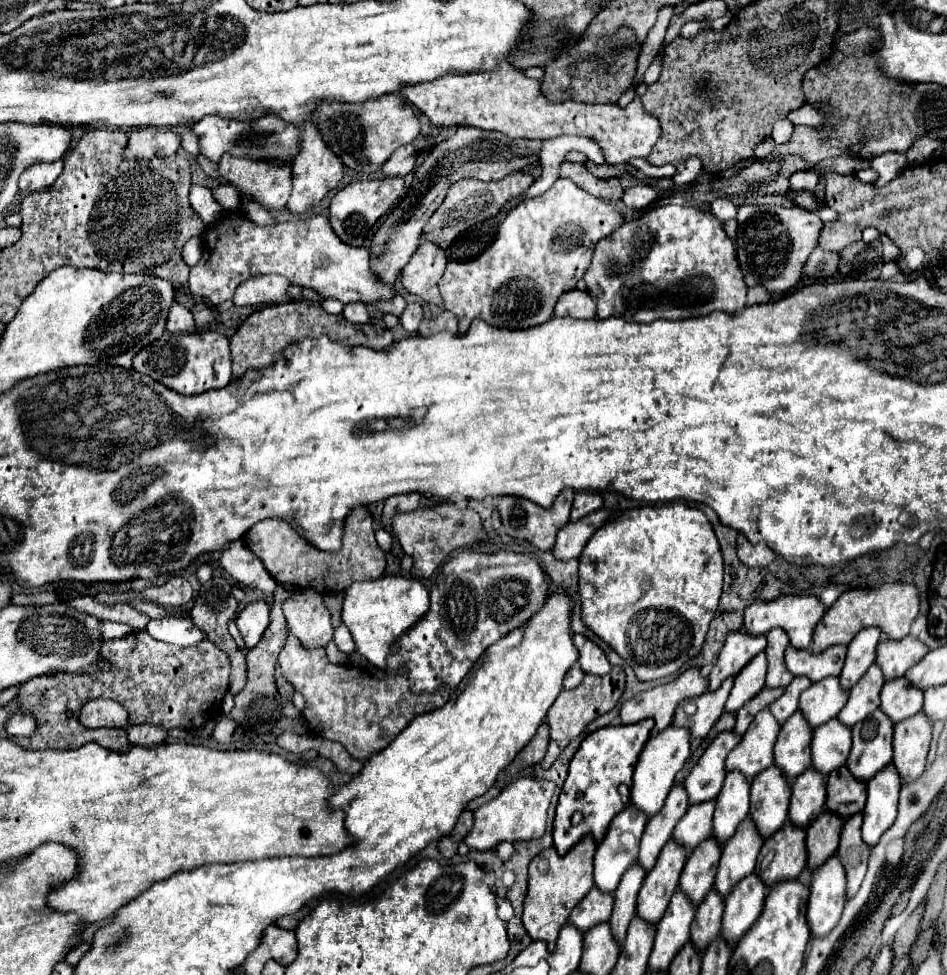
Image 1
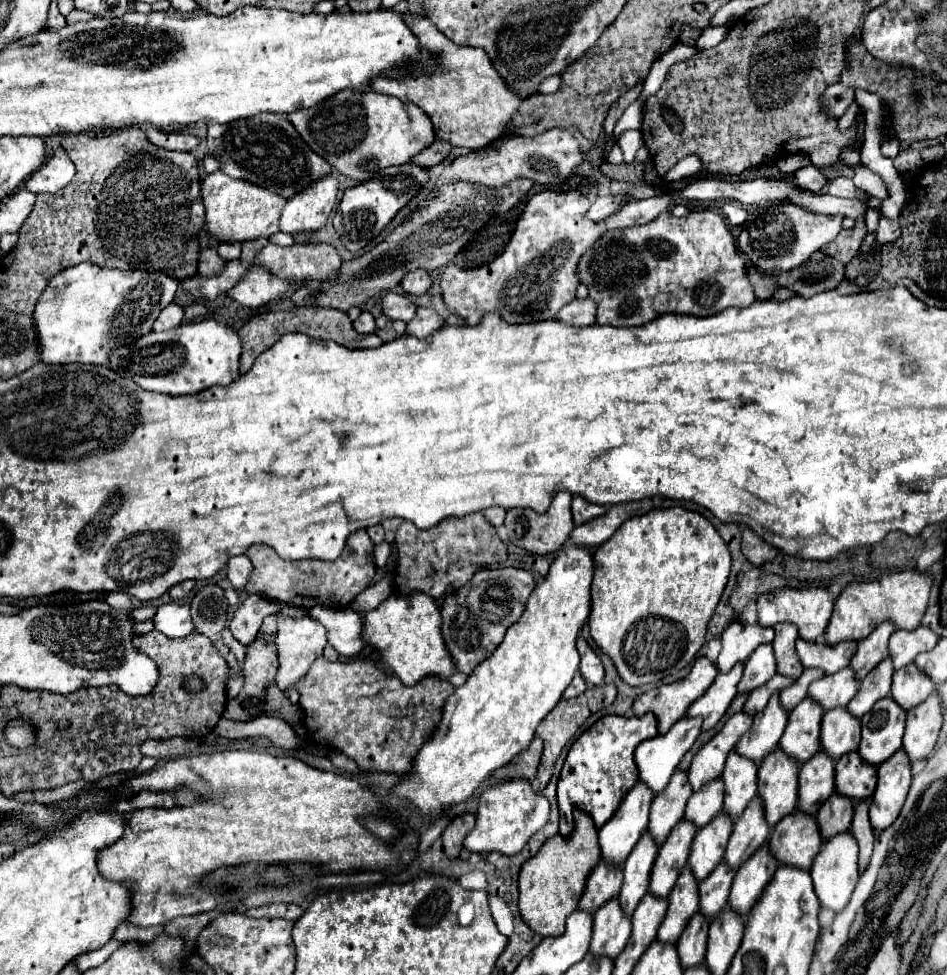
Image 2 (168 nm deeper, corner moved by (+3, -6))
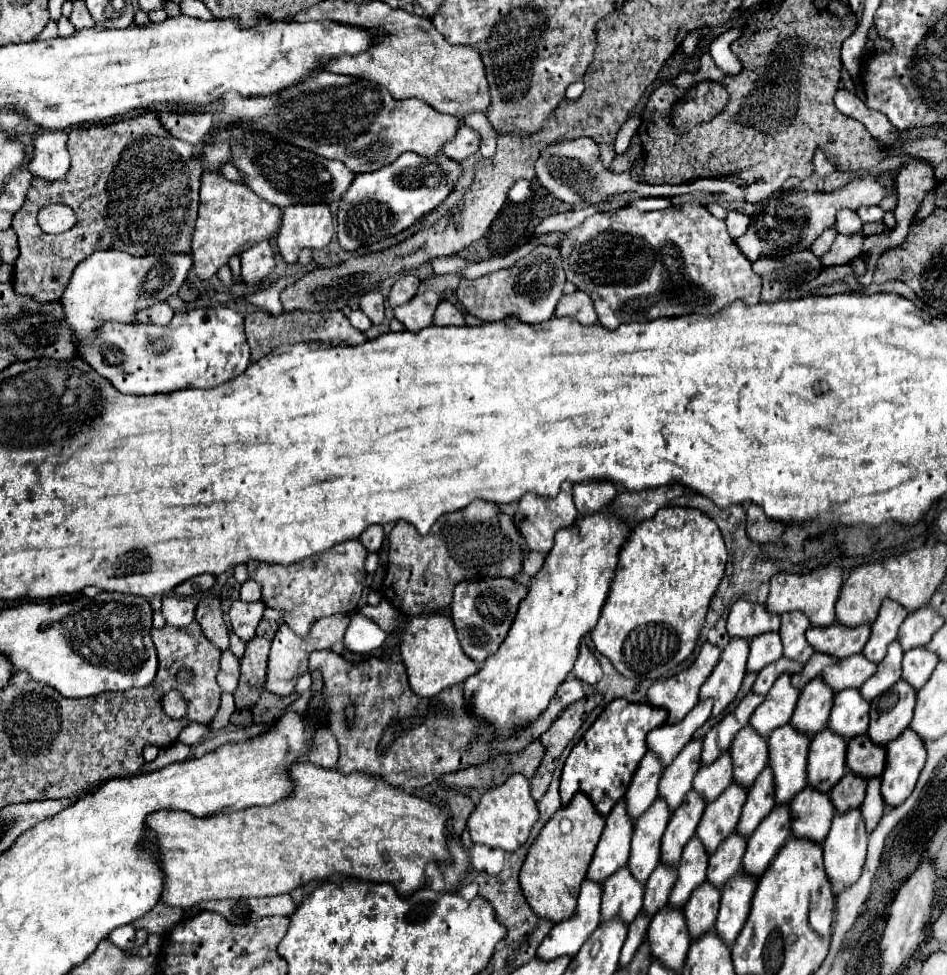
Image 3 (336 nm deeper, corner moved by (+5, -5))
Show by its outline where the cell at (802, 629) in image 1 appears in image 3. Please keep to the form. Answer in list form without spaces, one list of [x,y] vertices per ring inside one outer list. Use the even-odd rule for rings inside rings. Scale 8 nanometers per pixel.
[[[827,565],[805,575],[777,573],[771,579],[771,593],[767,599],[767,609],[779,615],[789,613],[789,611],[803,611],[815,627],[827,627],[835,623],[835,603],[839,599],[841,585],[843,585],[843,569],[835,565]]]

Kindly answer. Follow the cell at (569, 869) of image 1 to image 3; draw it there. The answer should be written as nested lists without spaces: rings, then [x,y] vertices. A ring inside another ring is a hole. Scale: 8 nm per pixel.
[[[575,793],[573,801],[569,805],[563,805],[541,829],[539,837],[529,849],[529,855],[519,875],[521,889],[527,897],[527,903],[539,917],[559,923],[575,913],[577,893],[593,859],[593,851],[603,833],[603,827],[605,827],[605,817],[597,813],[589,797],[585,797],[585,793]],[[561,817],[567,817],[573,823],[569,833],[561,833],[559,829]]]

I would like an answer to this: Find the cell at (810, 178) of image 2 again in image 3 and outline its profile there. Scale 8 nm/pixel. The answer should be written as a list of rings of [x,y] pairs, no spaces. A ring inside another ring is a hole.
[[[817,149],[817,153],[815,153],[815,175],[825,177],[833,171],[835,171],[835,163],[825,155],[823,149]]]

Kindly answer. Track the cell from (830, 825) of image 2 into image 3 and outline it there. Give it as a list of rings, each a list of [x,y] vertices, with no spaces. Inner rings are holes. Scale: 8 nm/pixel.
[[[847,771],[843,779],[829,793],[837,813],[843,813],[845,809],[851,809],[851,807],[859,807],[865,799],[865,787],[867,787],[867,781],[863,777]]]

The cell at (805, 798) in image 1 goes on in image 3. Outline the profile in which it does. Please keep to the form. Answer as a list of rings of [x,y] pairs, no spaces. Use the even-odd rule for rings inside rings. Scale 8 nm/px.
[[[823,729],[811,739],[809,747],[809,785],[819,791],[831,791],[833,785],[847,773],[847,741],[841,741],[837,733]]]

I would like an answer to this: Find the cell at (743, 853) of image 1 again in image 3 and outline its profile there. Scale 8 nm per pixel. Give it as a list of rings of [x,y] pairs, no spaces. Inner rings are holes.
[[[769,765],[761,771],[757,781],[753,783],[753,789],[747,793],[747,801],[743,805],[743,813],[737,825],[737,833],[749,837],[757,825],[771,813],[773,809],[773,773]]]

